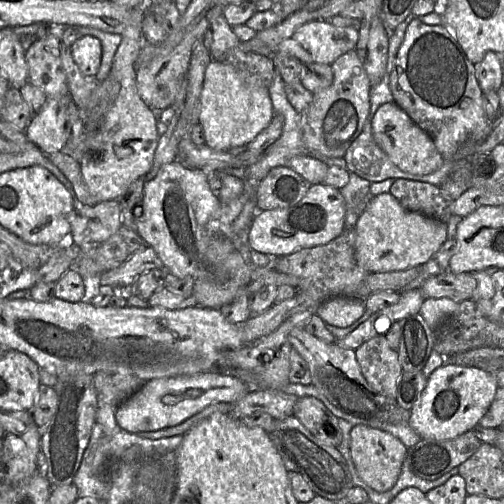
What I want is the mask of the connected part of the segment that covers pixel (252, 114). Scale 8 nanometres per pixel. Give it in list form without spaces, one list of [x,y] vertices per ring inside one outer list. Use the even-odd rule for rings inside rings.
[[[214,60],[206,68],[200,100],[199,124],[204,130],[205,144],[218,151],[247,145],[267,128],[275,113],[269,88],[248,85],[234,66]]]

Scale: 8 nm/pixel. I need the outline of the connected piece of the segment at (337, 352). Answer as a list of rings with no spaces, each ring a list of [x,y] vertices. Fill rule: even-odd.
[[[302,327],[291,330],[289,341],[307,362],[311,373],[311,384],[337,408],[358,418],[377,419],[392,424],[408,424],[410,410],[399,406],[396,398],[388,398],[371,388],[361,372],[355,350],[341,347],[337,342],[327,344]]]

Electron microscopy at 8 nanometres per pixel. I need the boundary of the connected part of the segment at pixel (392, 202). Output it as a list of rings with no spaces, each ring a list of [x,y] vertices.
[[[390,193],[371,196],[366,207],[360,213],[354,230],[357,264],[369,273],[402,271],[422,266],[434,258],[439,248],[448,239],[448,223],[405,209]]]

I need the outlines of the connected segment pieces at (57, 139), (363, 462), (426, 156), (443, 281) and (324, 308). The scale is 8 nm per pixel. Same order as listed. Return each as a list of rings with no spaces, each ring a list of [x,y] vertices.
[[[46,97],[42,109],[32,117],[25,133],[44,154],[52,154],[64,150],[70,129],[65,103]]]
[[[355,425],[350,432],[350,452],[359,477],[375,491],[386,492],[399,478],[408,448],[385,431],[367,425]]]
[[[395,102],[382,104],[373,115],[371,124],[375,141],[402,171],[415,175],[427,175],[443,166],[445,160],[432,138]]]
[[[449,270],[428,278],[421,285],[425,298],[448,298],[455,302],[470,300],[477,286],[474,273],[452,273]]]
[[[337,296],[321,303],[316,313],[332,326],[346,328],[357,321],[365,312],[365,299]]]

